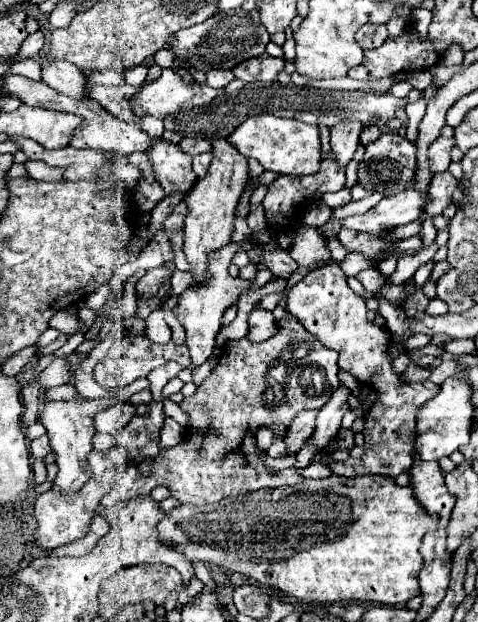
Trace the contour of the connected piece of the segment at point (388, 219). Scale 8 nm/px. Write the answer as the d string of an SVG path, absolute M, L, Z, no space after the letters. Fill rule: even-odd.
M413 189L401 191L399 195L385 197L381 203L377 203L365 215L353 215L347 219L337 219L333 223L323 225L321 231L325 235L337 235L337 231L341 227L347 227L353 231L377 233L385 227L399 227L399 225L415 221L427 203L429 203L429 195L421 195L419 191L413 191Z

